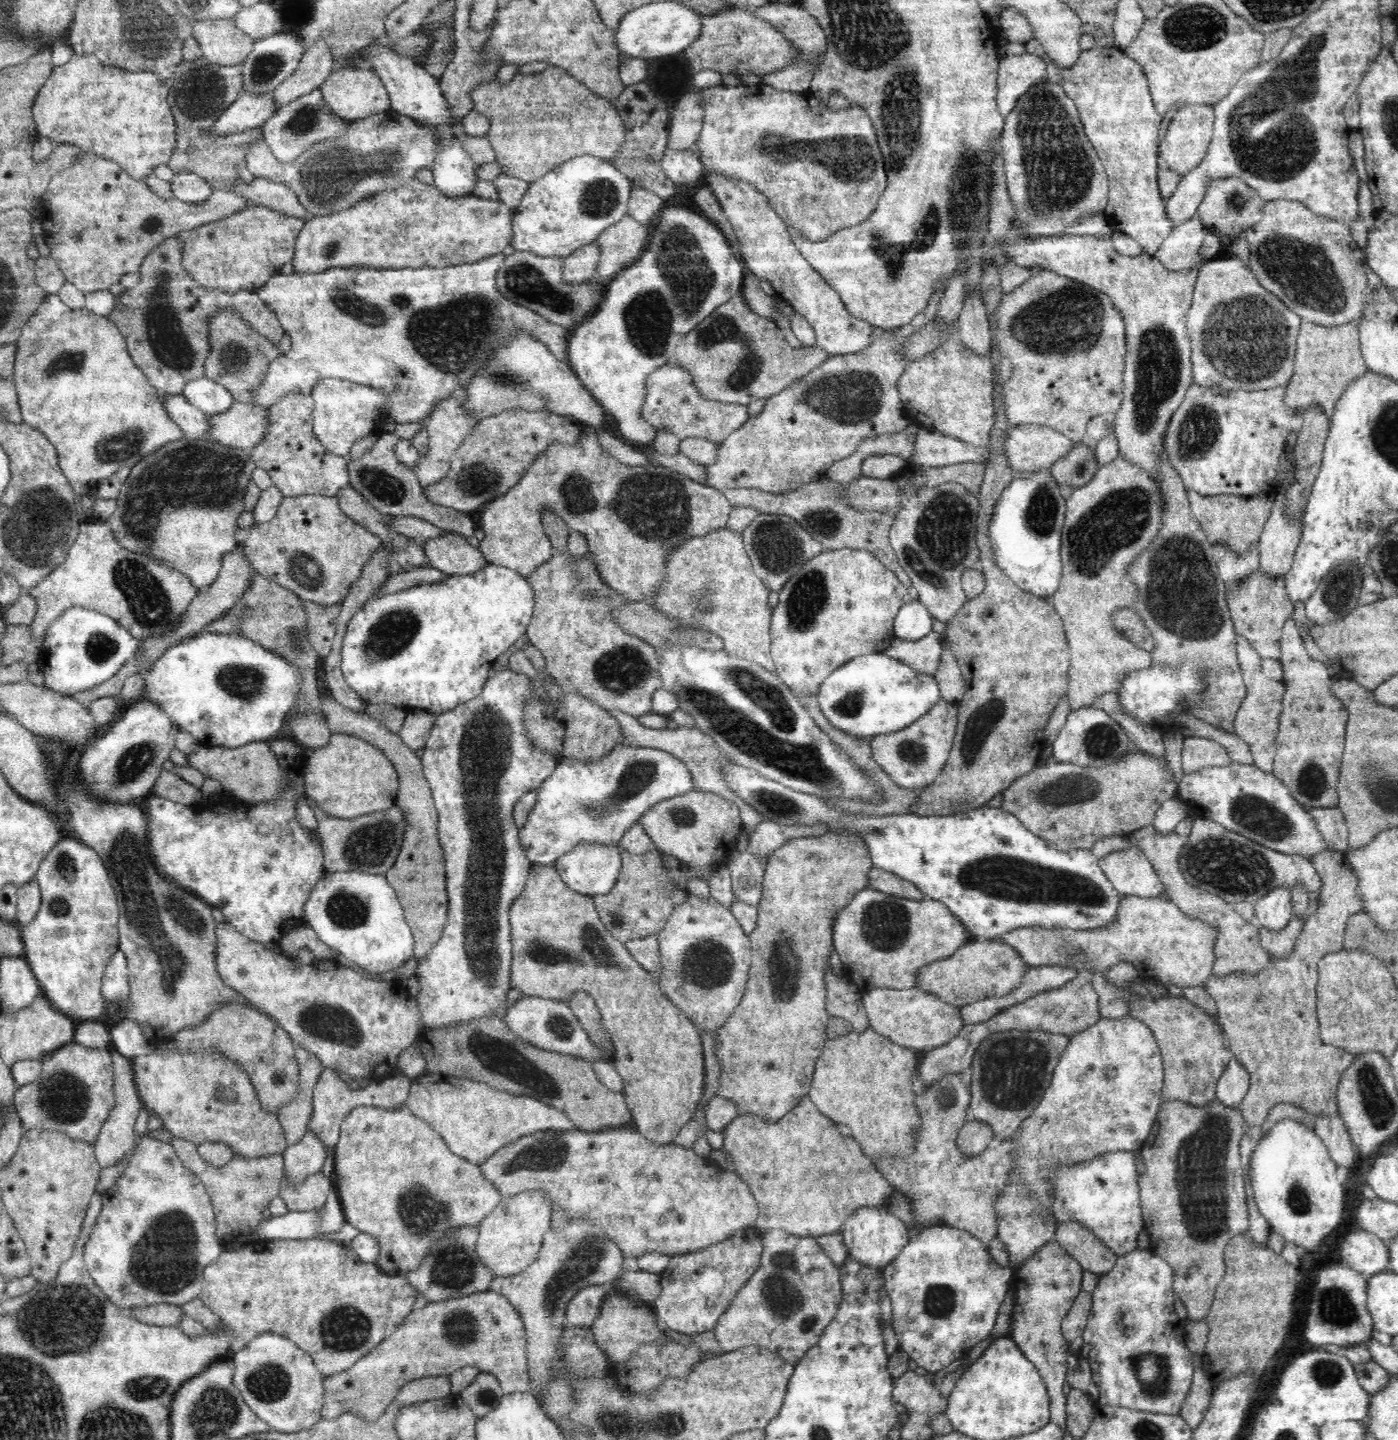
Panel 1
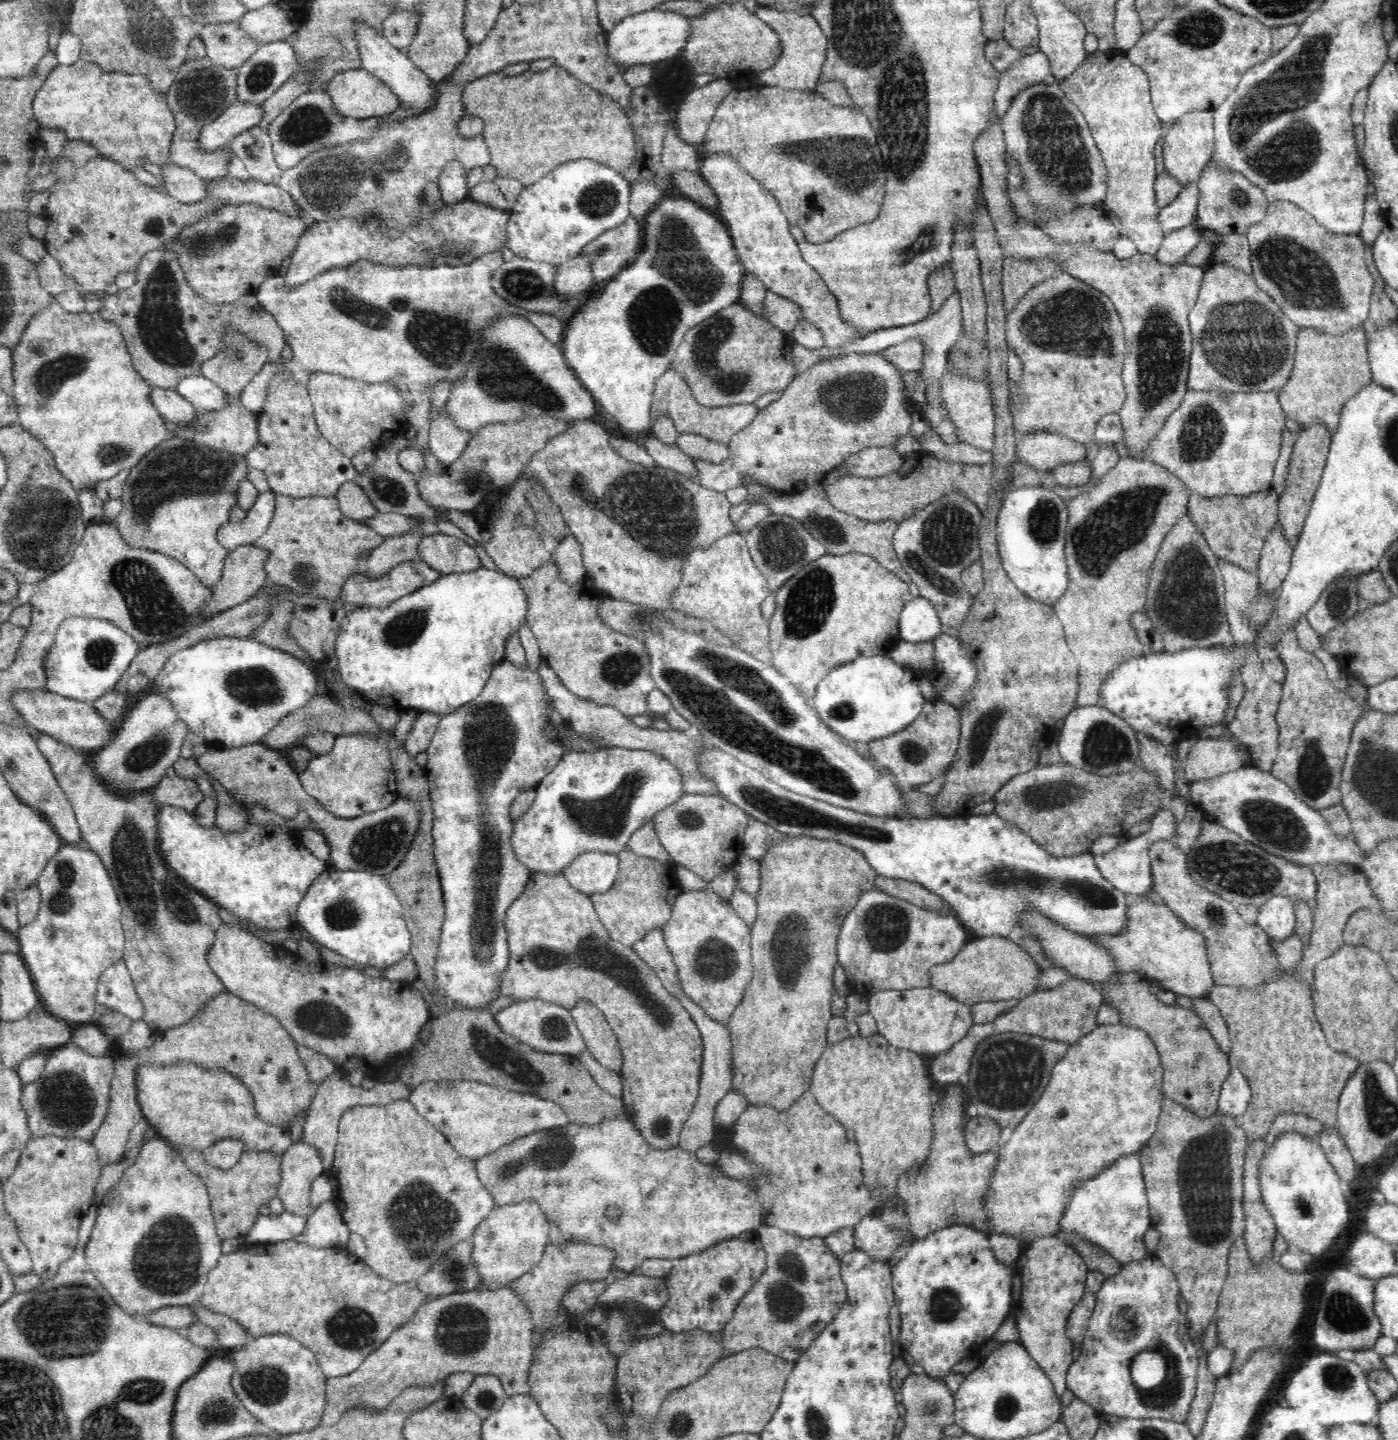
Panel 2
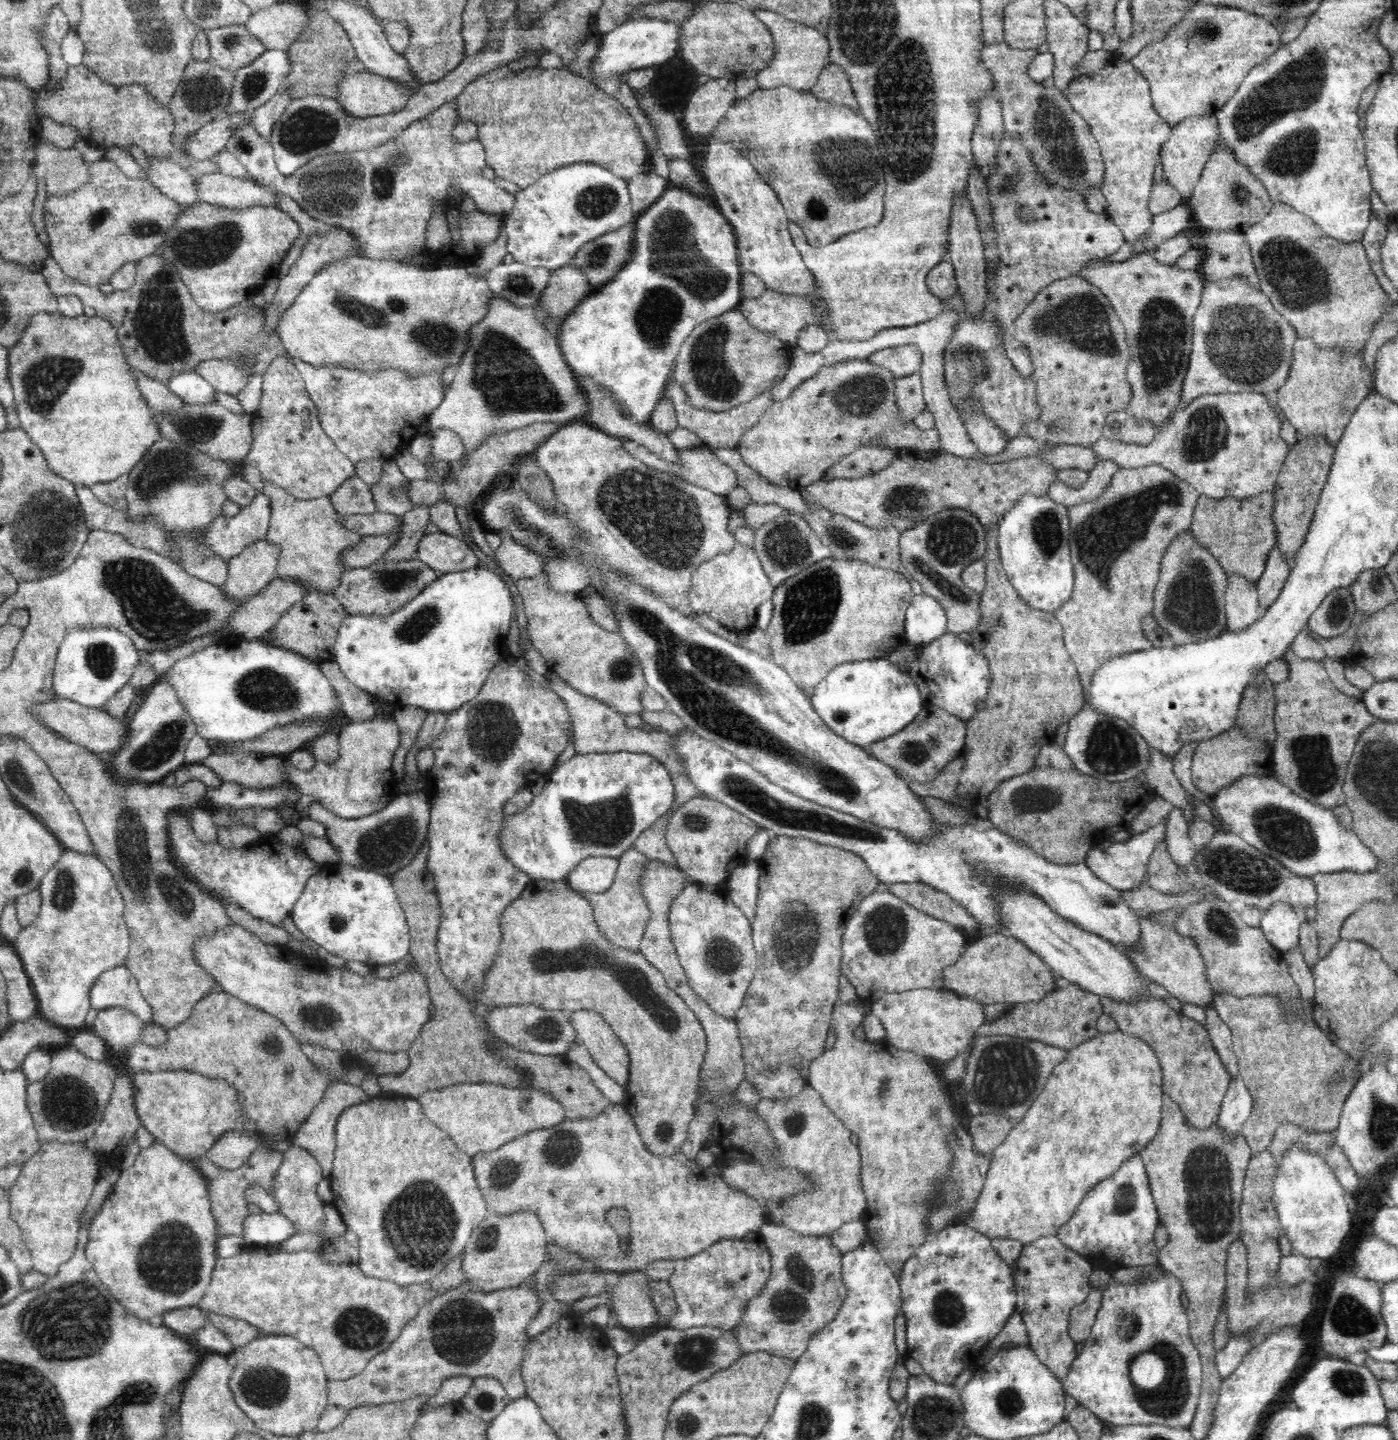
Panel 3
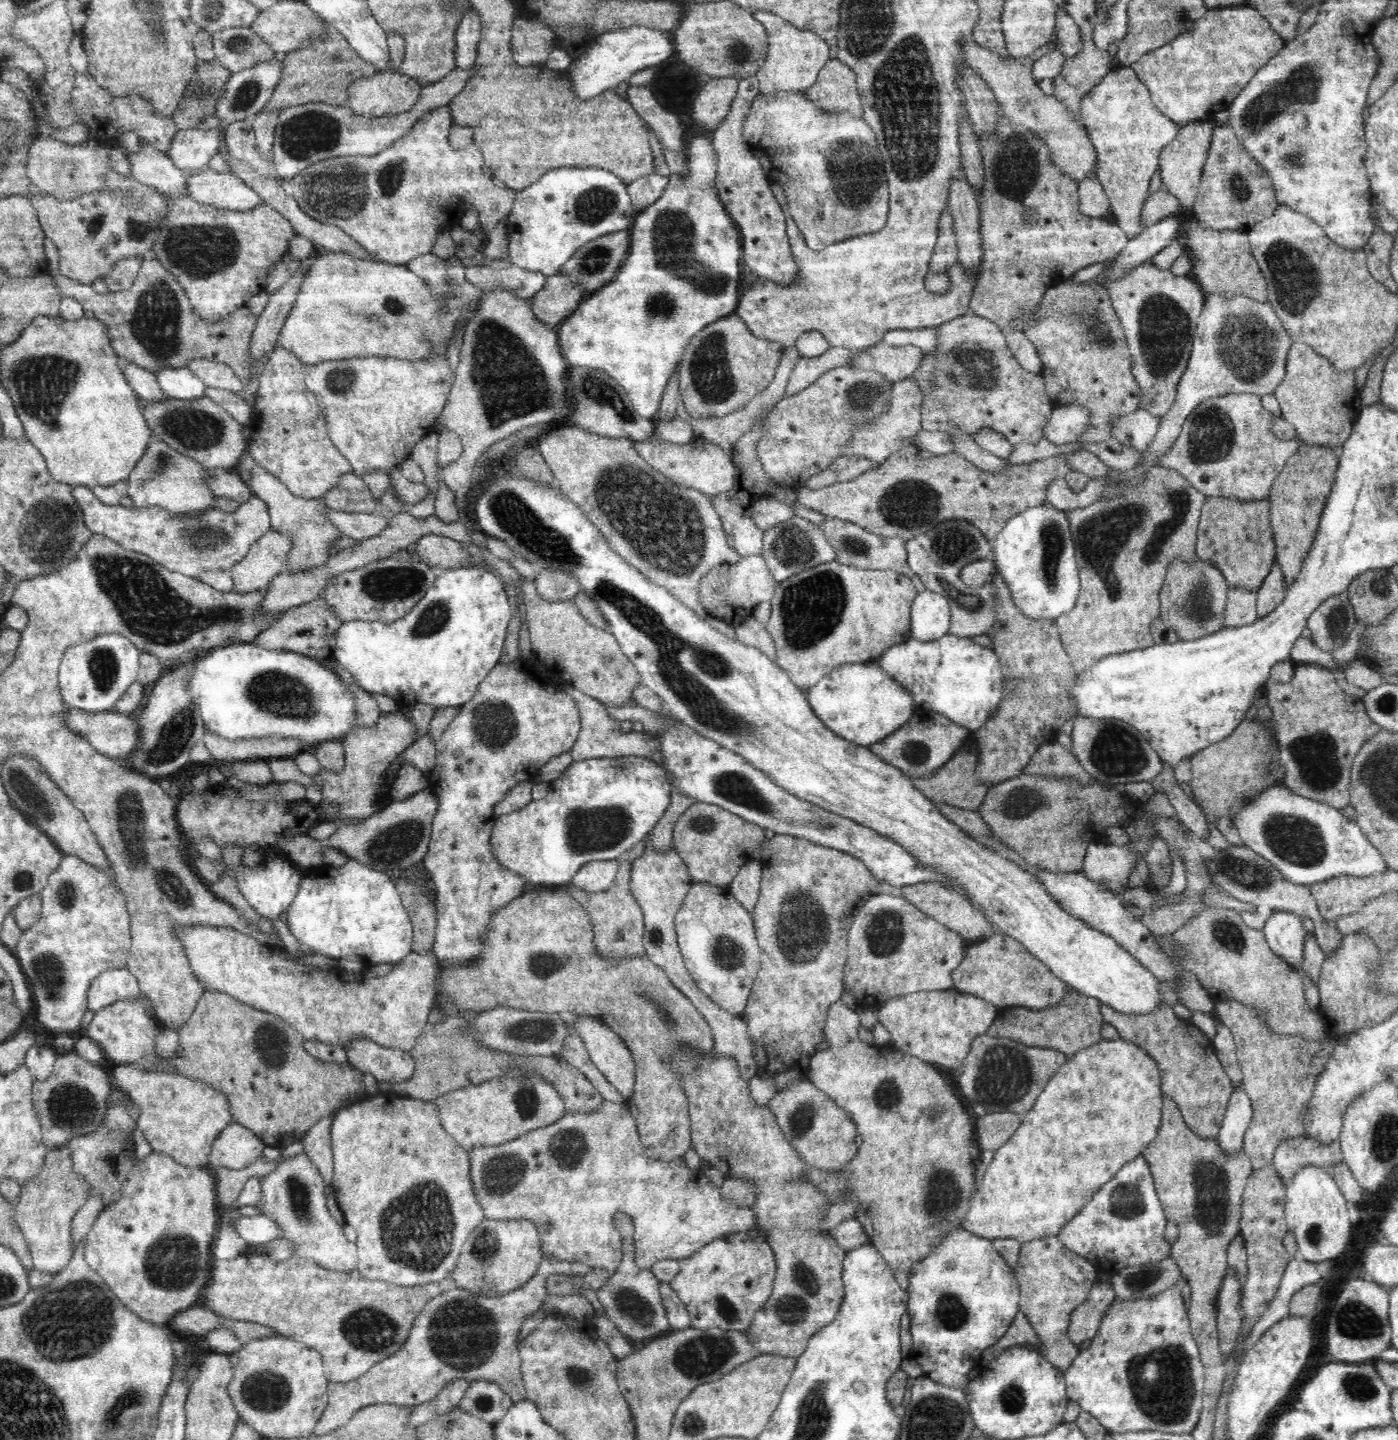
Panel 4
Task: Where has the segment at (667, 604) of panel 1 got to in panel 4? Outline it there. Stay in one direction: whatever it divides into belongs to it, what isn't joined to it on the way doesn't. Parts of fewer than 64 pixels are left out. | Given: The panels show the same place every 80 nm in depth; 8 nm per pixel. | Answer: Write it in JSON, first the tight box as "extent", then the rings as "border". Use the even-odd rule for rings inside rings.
{"extent":[700,555,778,628],"border":[[[762,555],[740,556],[736,563],[722,562],[712,568],[704,578],[700,578],[700,605],[710,616],[724,620],[732,627],[740,628],[747,625],[748,617],[752,616],[754,607],[760,602],[771,600],[778,582],[772,577],[768,565]]]}

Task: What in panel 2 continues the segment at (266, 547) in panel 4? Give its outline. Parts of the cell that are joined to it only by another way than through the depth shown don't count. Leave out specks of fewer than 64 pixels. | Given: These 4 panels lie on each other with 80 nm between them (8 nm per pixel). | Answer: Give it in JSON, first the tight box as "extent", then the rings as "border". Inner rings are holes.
{"extent":[202,544,269,618],"border":[[[254,544],[239,546],[236,550],[230,551],[224,560],[222,578],[212,588],[212,598],[202,606],[203,618],[208,618],[208,616],[212,618],[224,610],[246,602],[264,587],[269,582],[266,578],[266,569],[264,569],[266,560],[268,560],[268,551],[256,547]]]}

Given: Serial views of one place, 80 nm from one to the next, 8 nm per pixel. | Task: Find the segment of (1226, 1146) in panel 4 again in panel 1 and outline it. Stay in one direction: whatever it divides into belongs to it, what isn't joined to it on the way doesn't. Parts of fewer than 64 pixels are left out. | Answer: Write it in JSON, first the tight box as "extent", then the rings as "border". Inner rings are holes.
{"extent":[1216,1056,1249,1109],"border":[[[1232,1056],[1230,1062],[1226,1064],[1222,1076],[1218,1078],[1216,1097],[1222,1105],[1240,1109],[1247,1096],[1249,1086],[1248,1071]]]}

